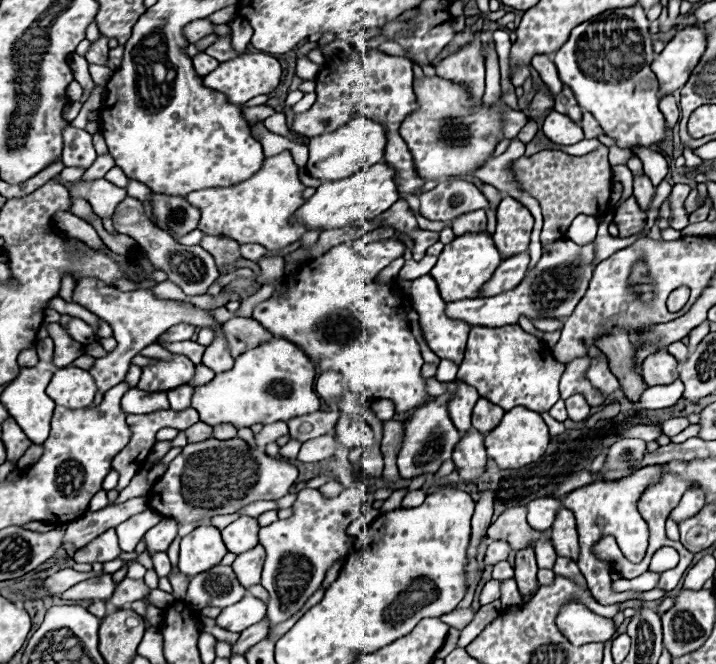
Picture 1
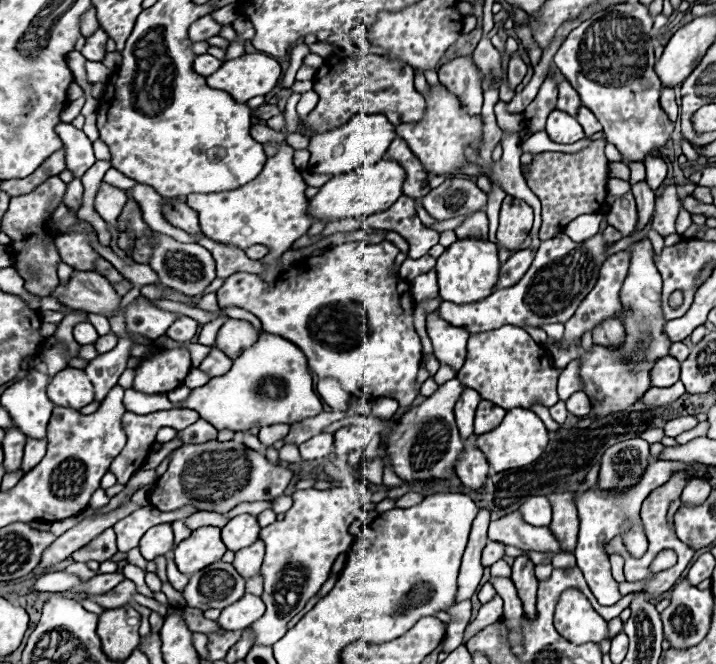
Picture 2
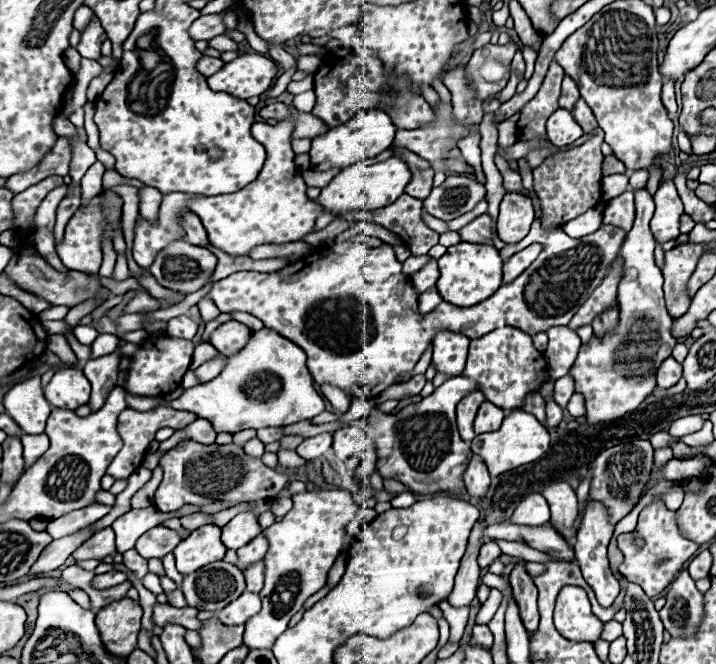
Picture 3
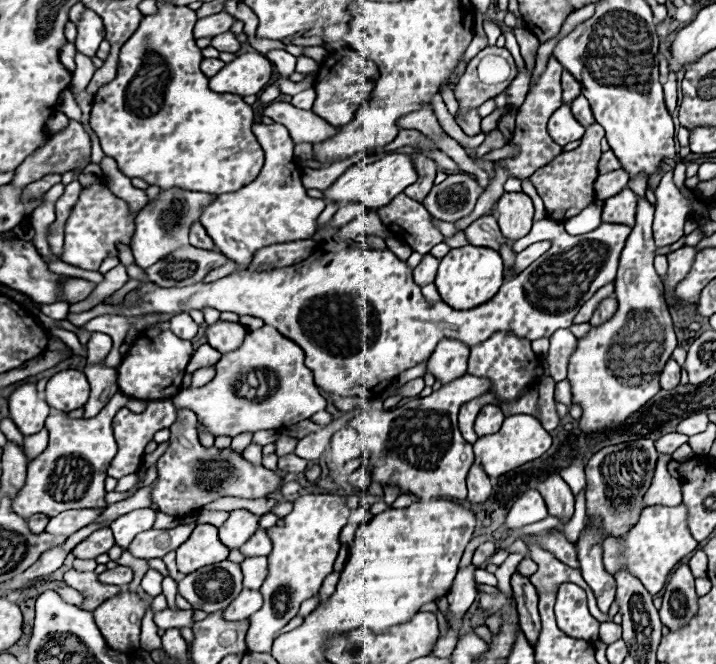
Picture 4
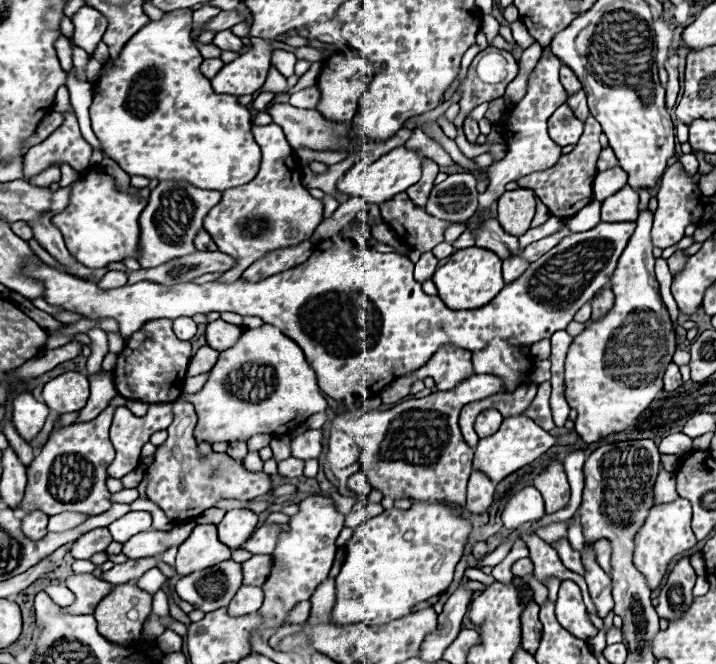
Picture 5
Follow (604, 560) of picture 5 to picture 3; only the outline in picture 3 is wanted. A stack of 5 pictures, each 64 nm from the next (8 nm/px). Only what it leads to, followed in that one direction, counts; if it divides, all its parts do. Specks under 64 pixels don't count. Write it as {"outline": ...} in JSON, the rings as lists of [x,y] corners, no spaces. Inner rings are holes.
{"outline":[[[660,500],[652,502],[640,512],[634,532],[618,536],[618,548],[624,554],[624,562],[618,566],[618,572],[622,572],[630,582],[640,584],[648,596],[660,594],[676,578],[684,562],[696,552],[696,544],[680,534],[675,511],[668,510]],[[634,538],[644,540],[644,546],[638,548],[634,544]]]}

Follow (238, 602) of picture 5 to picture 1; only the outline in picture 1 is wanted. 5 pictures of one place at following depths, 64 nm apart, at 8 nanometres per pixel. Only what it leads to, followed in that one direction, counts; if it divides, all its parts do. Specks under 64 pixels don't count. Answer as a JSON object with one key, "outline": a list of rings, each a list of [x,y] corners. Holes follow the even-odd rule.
{"outline":[[[246,594],[244,600],[240,600],[240,604],[224,608],[222,614],[216,618],[216,624],[228,632],[242,632],[244,628],[264,620],[264,616],[266,604],[260,598]]]}

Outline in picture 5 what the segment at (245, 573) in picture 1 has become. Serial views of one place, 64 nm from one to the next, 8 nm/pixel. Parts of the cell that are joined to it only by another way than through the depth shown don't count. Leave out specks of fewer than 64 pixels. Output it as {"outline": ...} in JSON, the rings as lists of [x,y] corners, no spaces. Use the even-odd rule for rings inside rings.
{"outline":[[[264,524],[248,538],[248,542],[242,548],[252,554],[272,554],[280,532],[282,532],[280,524]]]}

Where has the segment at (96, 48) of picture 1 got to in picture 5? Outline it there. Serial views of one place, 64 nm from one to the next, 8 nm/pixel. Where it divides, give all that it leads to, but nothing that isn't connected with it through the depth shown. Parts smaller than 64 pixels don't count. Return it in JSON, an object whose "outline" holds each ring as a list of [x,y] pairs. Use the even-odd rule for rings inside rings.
{"outline":[[[82,6],[74,16],[72,16],[72,24],[74,24],[74,36],[72,40],[88,50],[88,54],[94,52],[96,44],[102,40],[108,20],[94,8],[90,6]]]}

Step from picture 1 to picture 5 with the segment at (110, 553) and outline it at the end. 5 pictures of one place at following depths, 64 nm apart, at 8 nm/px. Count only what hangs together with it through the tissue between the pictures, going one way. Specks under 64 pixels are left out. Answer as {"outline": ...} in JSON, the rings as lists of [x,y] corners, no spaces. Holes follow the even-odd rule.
{"outline":[[[96,528],[96,530],[90,530],[84,536],[80,536],[72,544],[70,554],[76,560],[86,560],[86,558],[90,558],[90,556],[94,556],[98,552],[104,552],[110,542],[112,542],[112,536],[110,536],[108,528]]]}

